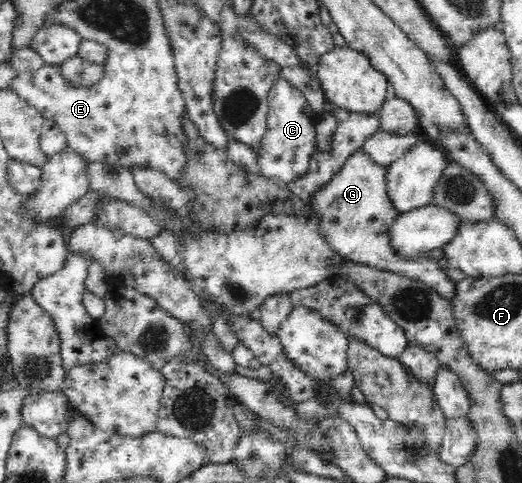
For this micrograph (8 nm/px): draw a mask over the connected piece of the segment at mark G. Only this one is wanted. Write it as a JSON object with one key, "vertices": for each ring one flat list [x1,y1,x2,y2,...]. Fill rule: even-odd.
{"vertices":[[355,151,341,167,338,173,323,188,317,189,311,196,308,206,316,212,318,216,319,232,323,235,326,243,346,261,371,266,374,268,395,271,397,274,408,276,412,279,423,281,423,283,435,289,441,297,447,301,454,301,455,282,447,279,445,274,445,264,439,260,436,262,423,253,417,261,401,259,399,254,394,251,390,243,390,226,394,223,399,212,390,201,386,189,387,167,375,164,368,154]]}

